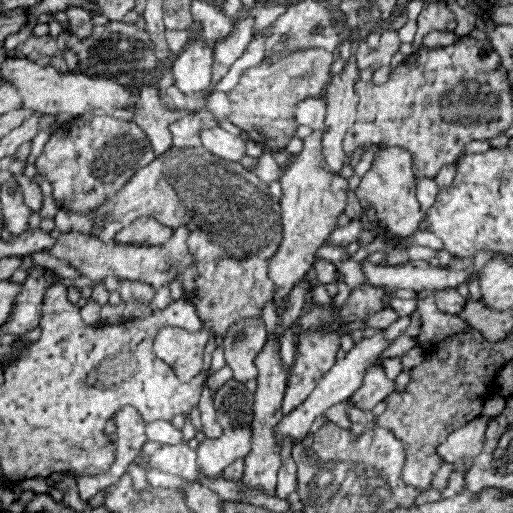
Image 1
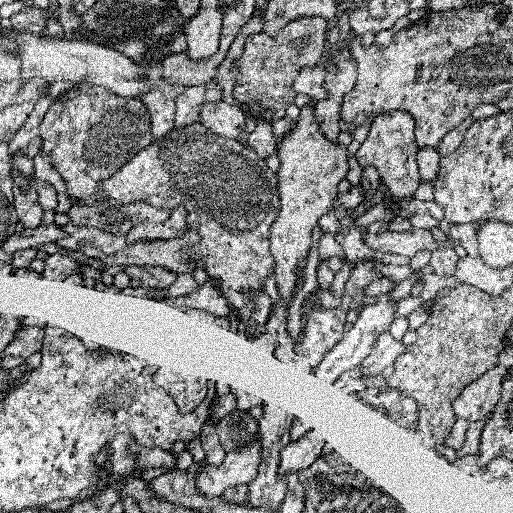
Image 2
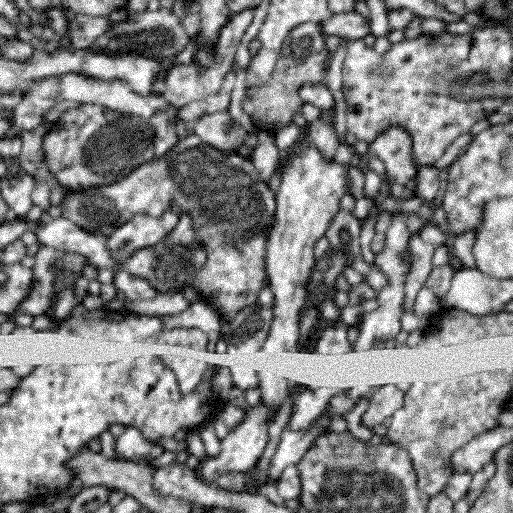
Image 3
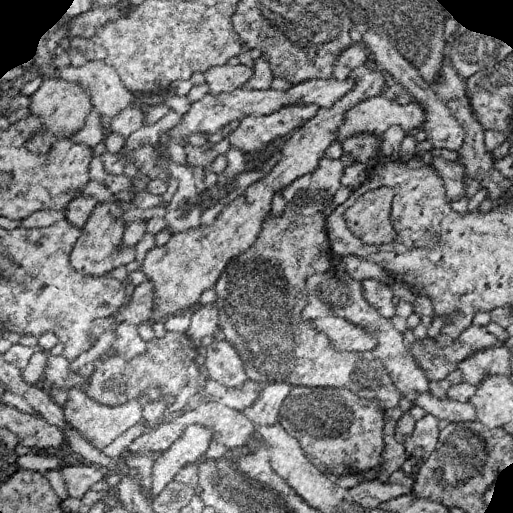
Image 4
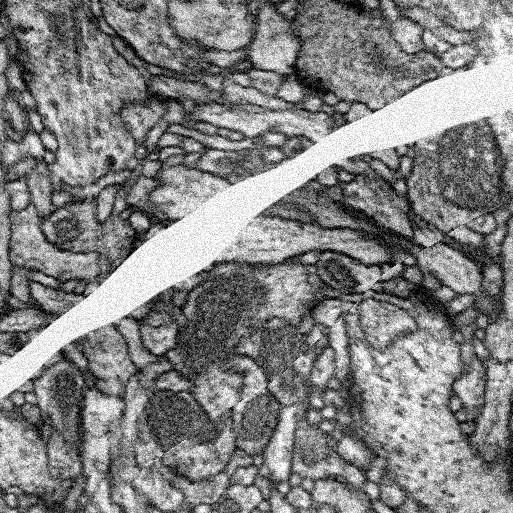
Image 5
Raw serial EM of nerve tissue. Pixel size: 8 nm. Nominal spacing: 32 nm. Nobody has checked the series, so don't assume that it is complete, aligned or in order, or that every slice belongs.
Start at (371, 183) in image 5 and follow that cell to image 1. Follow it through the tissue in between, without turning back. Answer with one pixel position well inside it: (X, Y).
(317, 351)

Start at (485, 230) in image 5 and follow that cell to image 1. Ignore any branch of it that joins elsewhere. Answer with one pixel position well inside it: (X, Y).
(286, 479)

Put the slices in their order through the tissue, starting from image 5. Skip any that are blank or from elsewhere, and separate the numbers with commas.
5, 3, 4, 2, 1

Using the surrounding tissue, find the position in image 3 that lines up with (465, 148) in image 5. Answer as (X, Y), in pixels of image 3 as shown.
(380, 499)

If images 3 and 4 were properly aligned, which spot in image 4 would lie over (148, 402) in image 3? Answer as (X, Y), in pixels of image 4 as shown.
(423, 206)

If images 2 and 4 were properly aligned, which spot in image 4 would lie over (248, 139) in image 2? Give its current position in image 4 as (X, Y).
(215, 334)

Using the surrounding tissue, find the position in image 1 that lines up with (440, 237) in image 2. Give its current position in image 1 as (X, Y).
(442, 271)

